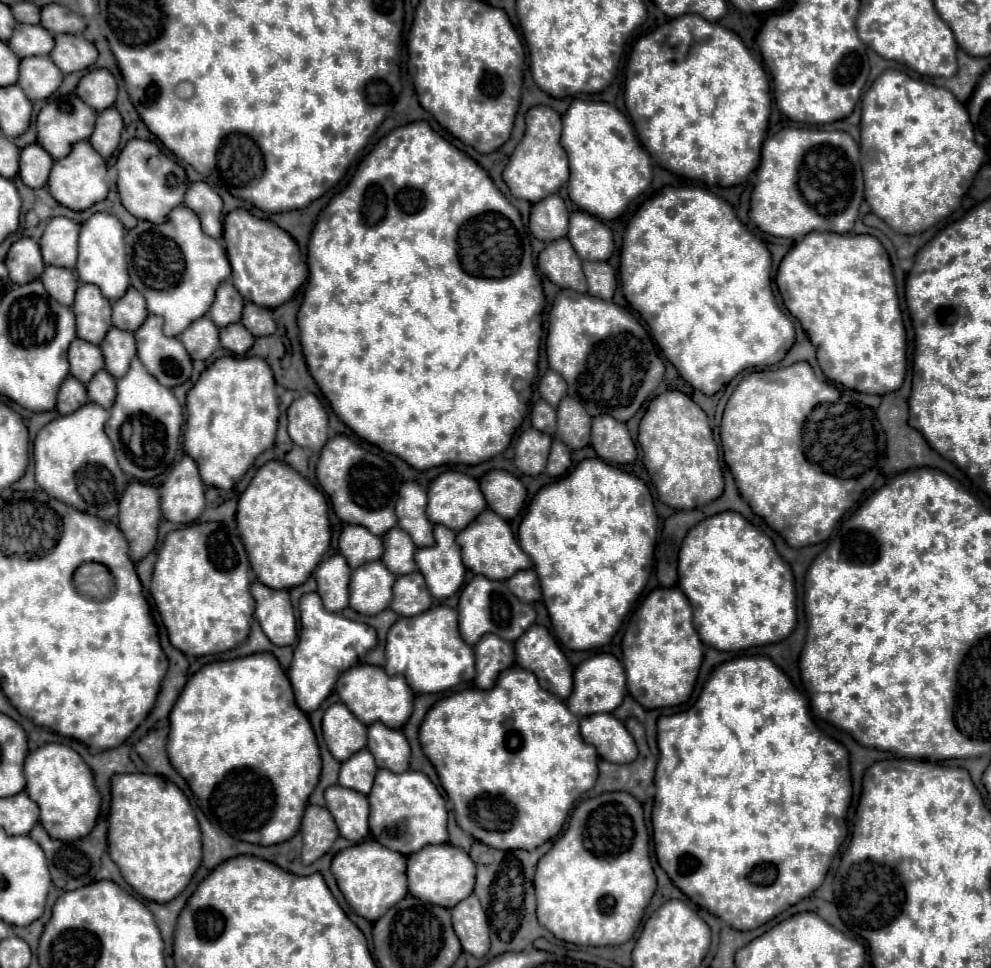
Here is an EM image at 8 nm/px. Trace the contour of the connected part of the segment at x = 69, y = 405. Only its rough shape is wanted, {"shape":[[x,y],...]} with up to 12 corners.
{"shape":[[68,376],[58,392],[56,410],[72,414],[88,402],[86,386]]}

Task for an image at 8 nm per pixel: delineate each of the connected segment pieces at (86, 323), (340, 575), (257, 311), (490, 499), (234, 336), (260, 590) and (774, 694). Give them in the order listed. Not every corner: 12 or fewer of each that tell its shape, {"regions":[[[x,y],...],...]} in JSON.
{"regions":[[[80,284],[72,312],[78,338],[100,344],[112,326],[110,300]],[[326,556],[316,572],[328,612],[348,606],[350,566]],[[244,304],[242,324],[254,336],[276,332],[268,308]],[[506,470],[478,482],[490,510],[504,520],[518,514],[526,488]],[[240,322],[220,328],[220,344],[246,354],[254,336]],[[254,582],[256,618],[276,646],[296,640],[288,590]],[[770,658],[660,716],[658,864],[752,930],[846,838],[848,752]]]}

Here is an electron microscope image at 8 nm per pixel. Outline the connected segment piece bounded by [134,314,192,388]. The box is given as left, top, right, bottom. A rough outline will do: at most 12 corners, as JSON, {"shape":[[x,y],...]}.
{"shape":[[148,314],[134,336],[138,358],[160,384],[190,378],[178,338]]}

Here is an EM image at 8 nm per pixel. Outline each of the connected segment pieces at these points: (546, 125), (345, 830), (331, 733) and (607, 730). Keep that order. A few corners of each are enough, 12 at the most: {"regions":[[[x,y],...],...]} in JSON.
{"regions":[[[548,106],[526,112],[524,138],[502,178],[538,202],[568,182],[562,120]],[[334,784],[326,808],[340,836],[368,836],[370,804],[364,794]],[[342,702],[322,718],[338,762],[366,748],[366,724]],[[612,714],[580,720],[584,742],[600,758],[628,764],[636,742]]]}

